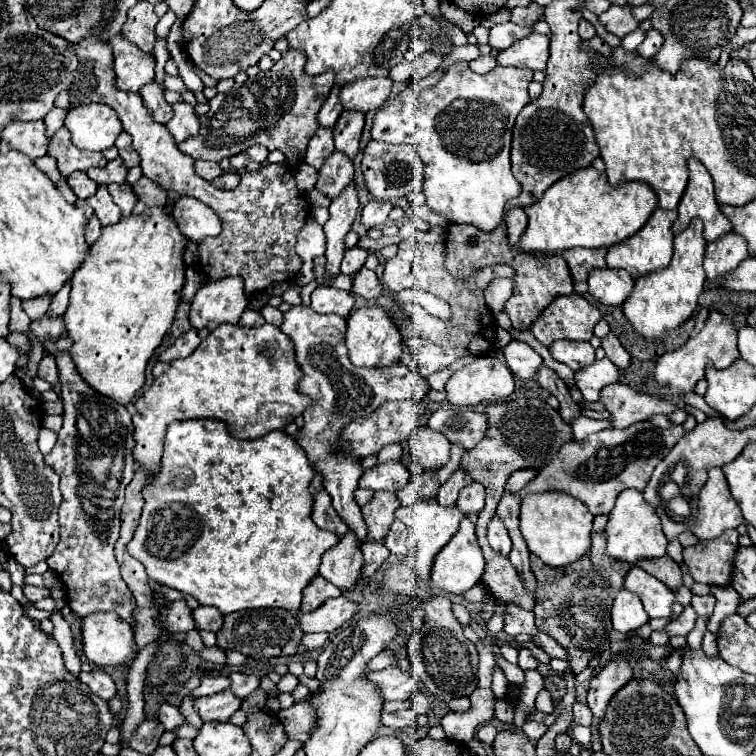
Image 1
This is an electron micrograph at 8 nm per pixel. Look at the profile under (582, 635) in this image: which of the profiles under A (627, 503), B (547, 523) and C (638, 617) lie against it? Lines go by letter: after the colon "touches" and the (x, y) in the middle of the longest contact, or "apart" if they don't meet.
A: touches (609, 556)
B: touches (566, 565)
C: touches (611, 607)

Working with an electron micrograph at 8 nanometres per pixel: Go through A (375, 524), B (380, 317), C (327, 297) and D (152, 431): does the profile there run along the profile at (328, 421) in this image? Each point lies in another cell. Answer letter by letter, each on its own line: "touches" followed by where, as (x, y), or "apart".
A: touches (364, 523)
B: touches (356, 365)
C: touches (326, 313)
D: touches (299, 367)

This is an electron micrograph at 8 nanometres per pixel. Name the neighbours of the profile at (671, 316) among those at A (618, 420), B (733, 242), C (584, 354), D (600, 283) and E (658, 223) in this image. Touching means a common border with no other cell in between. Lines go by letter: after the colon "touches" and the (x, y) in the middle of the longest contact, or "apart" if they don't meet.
A: apart
B: touches (703, 266)
C: apart
D: touches (630, 293)
E: touches (664, 267)

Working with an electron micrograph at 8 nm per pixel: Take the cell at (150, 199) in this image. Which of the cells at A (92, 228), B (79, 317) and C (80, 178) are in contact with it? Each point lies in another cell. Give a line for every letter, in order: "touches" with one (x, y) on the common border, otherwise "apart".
A: apart
B: touches (148, 207)
C: apart

